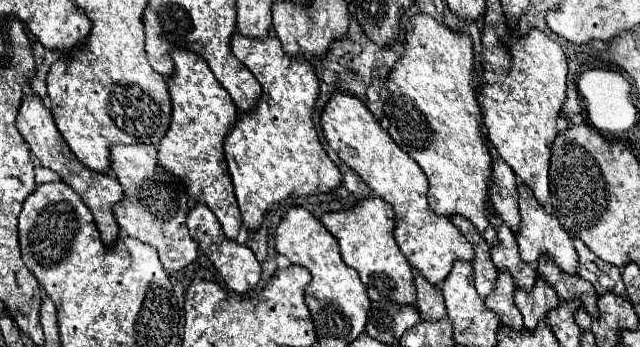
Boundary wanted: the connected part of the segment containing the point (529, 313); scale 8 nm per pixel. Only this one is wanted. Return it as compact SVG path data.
M537 278L535 290L531 290L531 292L519 290L519 288L515 290L515 304L517 304L519 312L523 314L525 328L535 330L537 324L547 318L549 310L557 308L559 298L557 298L557 294L553 294L553 288L547 282L543 282L543 278Z

